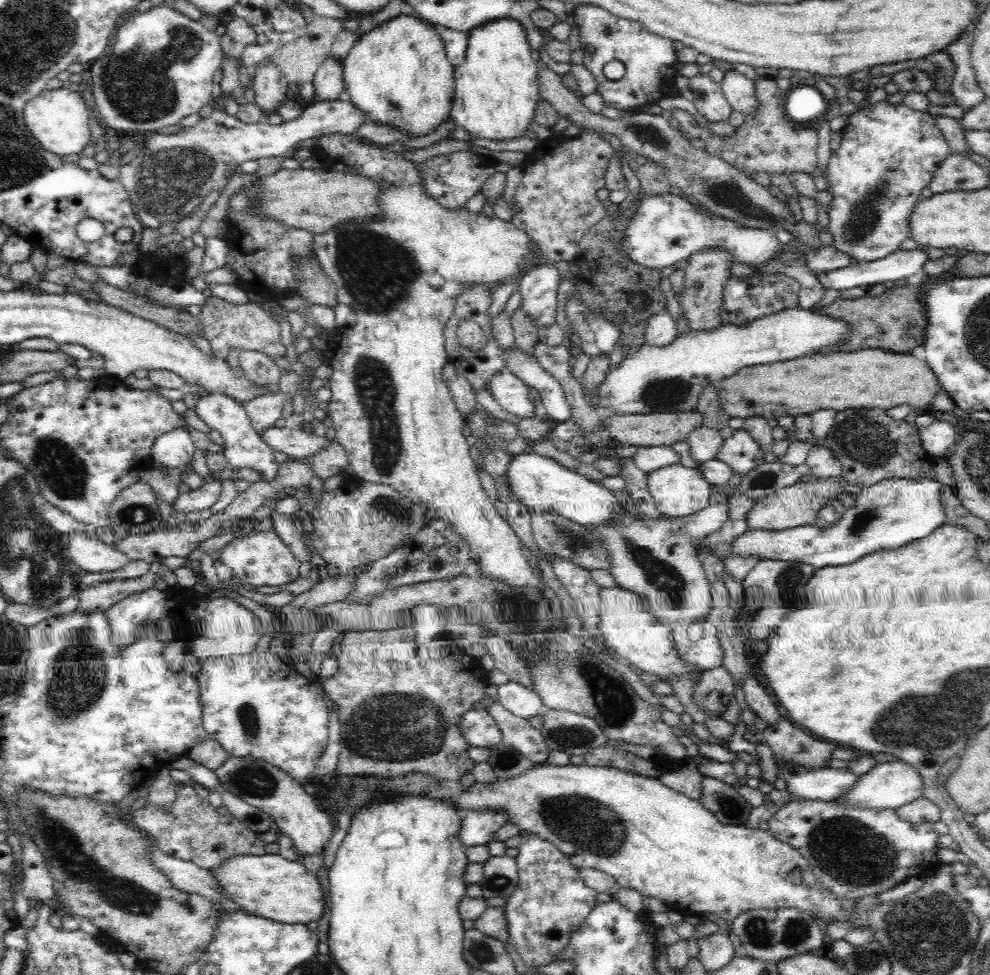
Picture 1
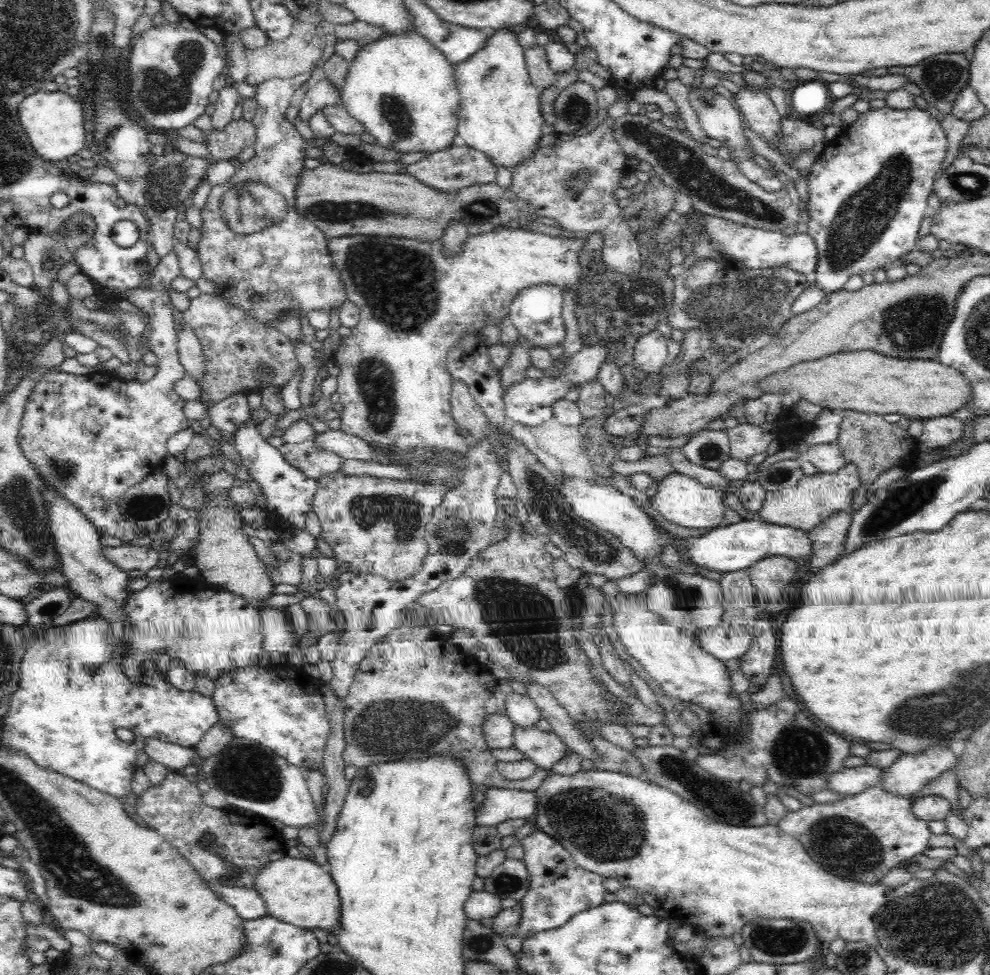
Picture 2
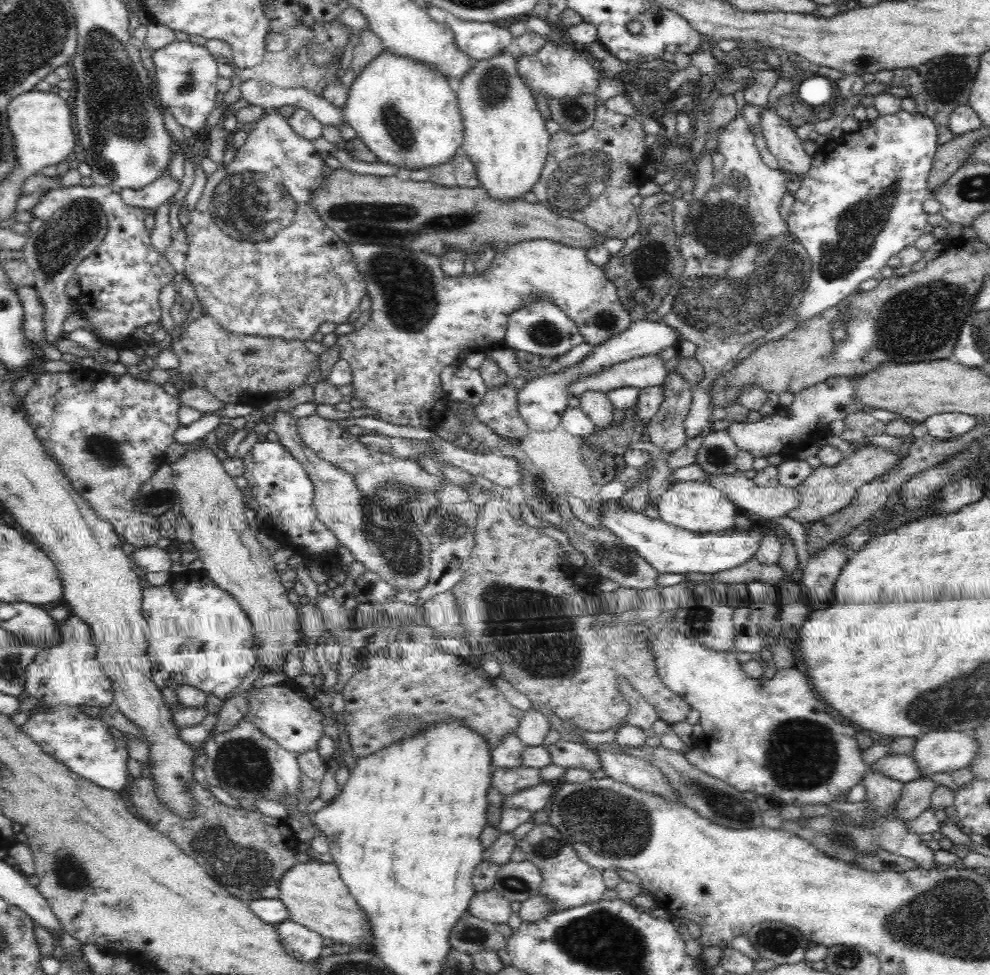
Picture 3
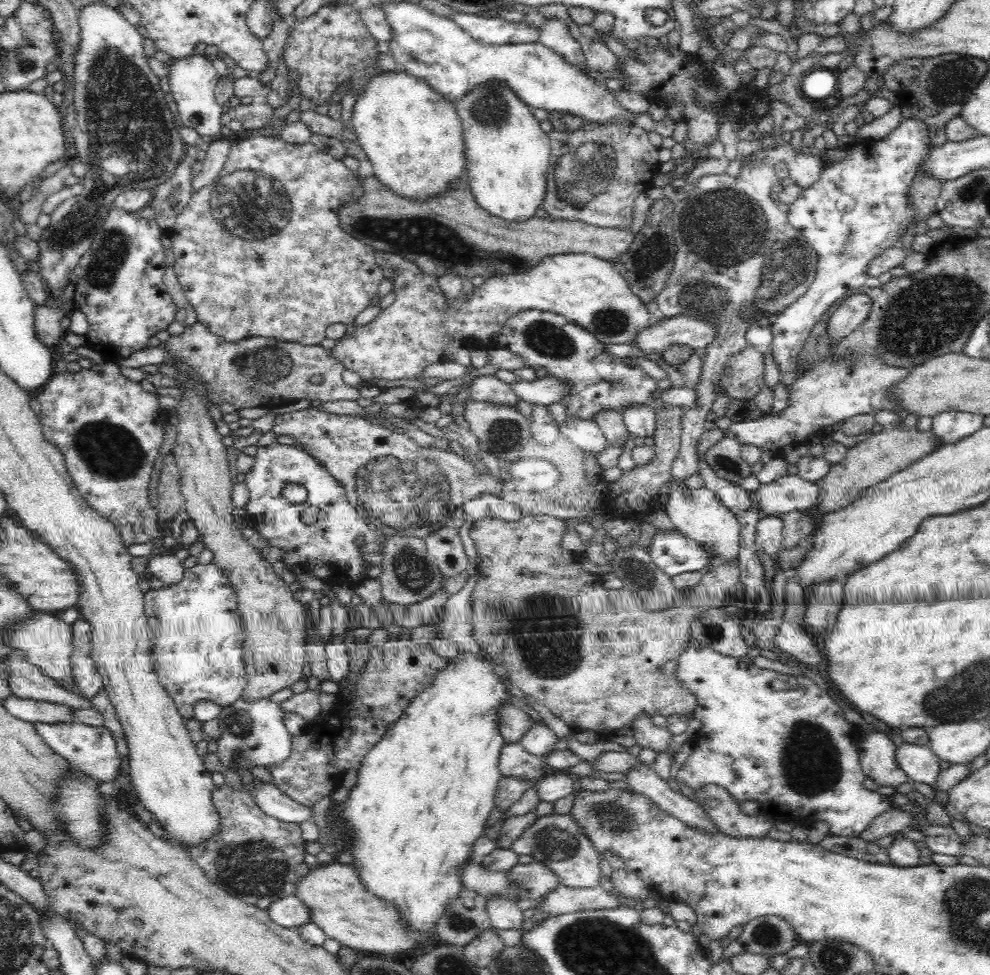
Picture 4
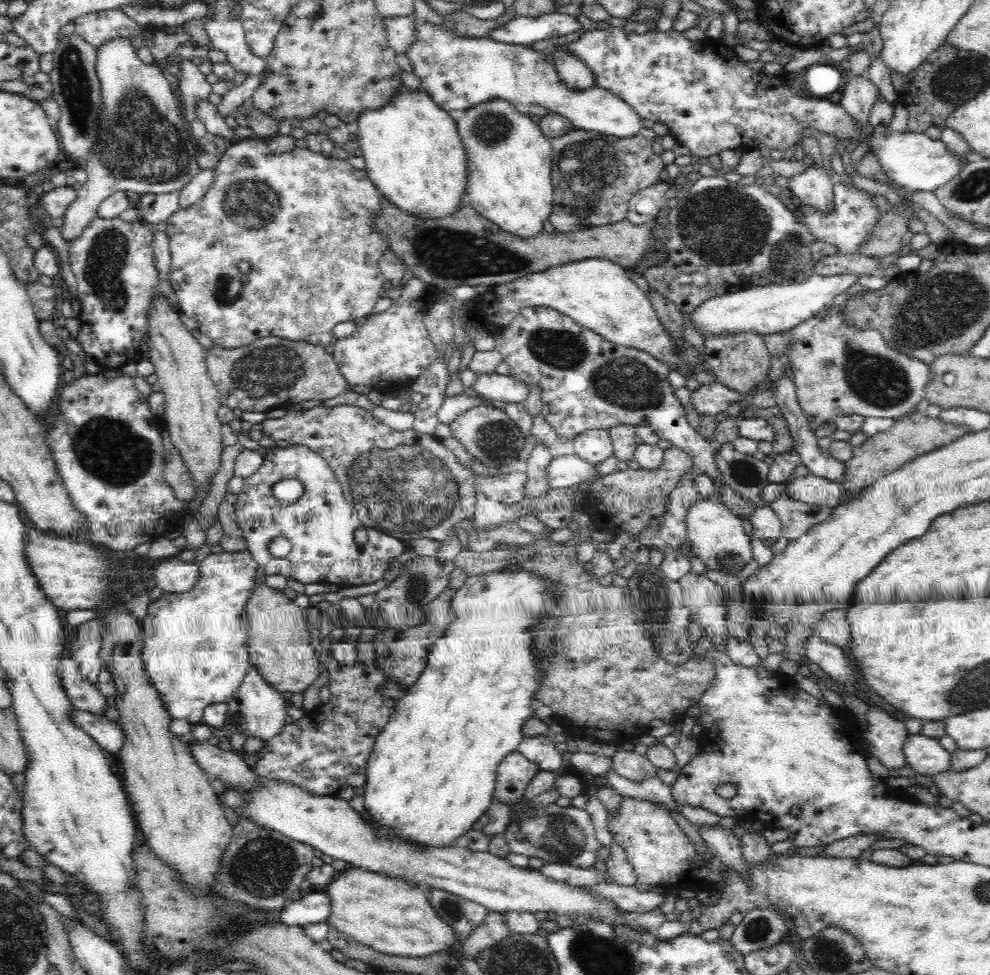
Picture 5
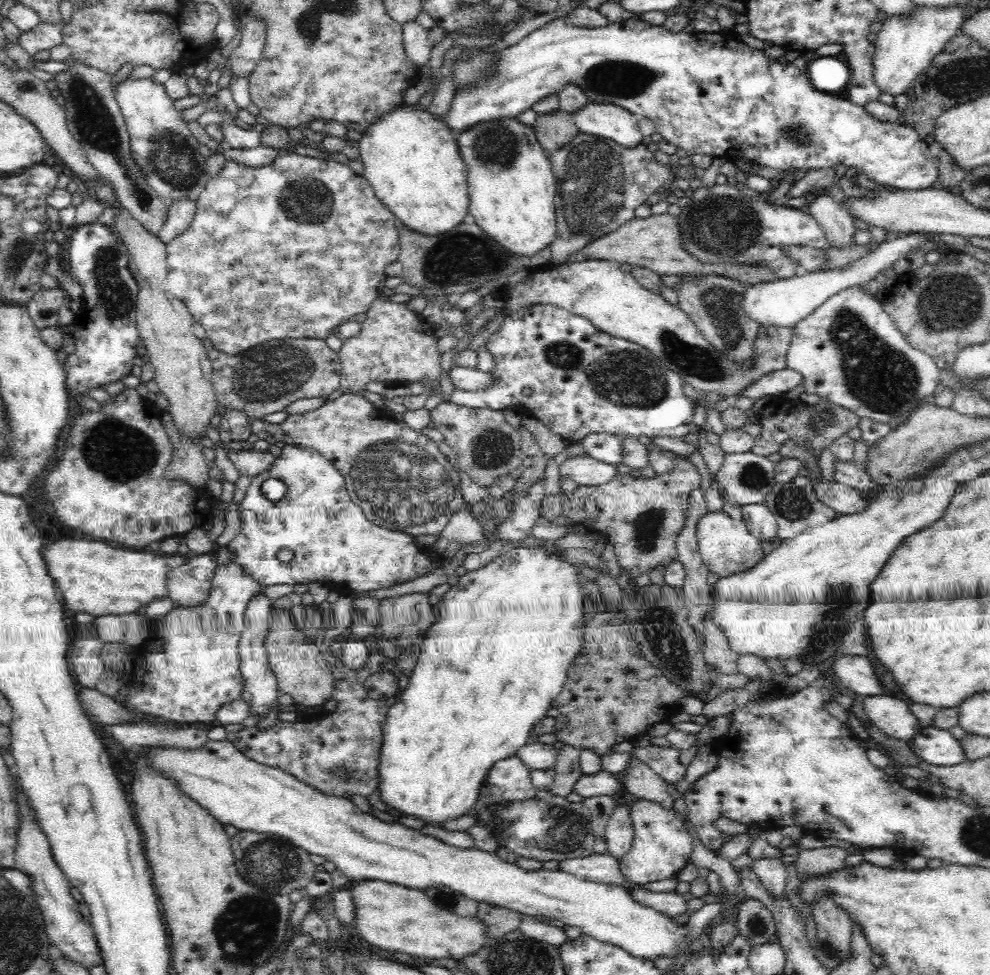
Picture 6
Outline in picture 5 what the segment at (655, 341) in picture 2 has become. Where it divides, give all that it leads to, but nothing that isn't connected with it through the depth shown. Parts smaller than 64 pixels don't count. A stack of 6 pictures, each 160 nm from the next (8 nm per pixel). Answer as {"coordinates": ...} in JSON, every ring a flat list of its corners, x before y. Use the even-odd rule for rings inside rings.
{"coordinates":[[497,373,480,375,473,388,478,394,486,396,486,398,512,402,513,404,522,404,528,398,527,384,512,379,511,376]]}

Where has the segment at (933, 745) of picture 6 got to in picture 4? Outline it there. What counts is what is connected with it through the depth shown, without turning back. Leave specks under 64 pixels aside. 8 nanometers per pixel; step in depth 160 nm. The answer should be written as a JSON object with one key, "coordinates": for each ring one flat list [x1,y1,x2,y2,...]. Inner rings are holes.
{"coordinates":[[902,744,896,748,894,760,911,783,932,786,941,772,940,760,926,745]]}

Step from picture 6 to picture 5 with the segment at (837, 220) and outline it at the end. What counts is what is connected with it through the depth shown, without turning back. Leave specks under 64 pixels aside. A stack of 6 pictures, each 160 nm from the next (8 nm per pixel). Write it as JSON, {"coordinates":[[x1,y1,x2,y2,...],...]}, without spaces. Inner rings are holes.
{"coordinates":[[809,164,806,169,788,178,788,191,793,192,801,205,828,212,835,208,832,198,832,180,818,164]]}

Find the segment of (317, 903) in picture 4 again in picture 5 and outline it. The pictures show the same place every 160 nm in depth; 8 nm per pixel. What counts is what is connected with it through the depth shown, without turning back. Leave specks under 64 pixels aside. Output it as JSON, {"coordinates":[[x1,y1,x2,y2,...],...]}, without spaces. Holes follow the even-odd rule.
{"coordinates":[[347,866,342,872,338,871,320,893,326,893,330,899,326,924,376,952,420,958,447,951,452,944,456,944,454,929,434,912,424,891,412,886,411,882]]}

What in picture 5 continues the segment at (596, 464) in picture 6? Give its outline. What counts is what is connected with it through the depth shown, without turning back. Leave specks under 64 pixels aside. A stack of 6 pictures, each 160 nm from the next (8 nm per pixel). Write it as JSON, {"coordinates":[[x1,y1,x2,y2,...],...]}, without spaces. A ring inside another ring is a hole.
{"coordinates":[[576,455,556,457,554,456,548,466,546,466,546,481,548,481,548,488,570,488,590,480,596,469,594,465,587,463,584,459,576,457]]}

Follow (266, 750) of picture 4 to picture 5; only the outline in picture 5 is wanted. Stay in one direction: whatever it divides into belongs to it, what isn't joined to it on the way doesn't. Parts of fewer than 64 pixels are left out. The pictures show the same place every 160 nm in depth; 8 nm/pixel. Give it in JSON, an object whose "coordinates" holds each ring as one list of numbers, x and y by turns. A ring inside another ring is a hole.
{"coordinates":[[250,664,248,672,240,685,235,690,233,699,227,703,228,715,224,727,230,732,230,736,242,733,248,738,260,739,268,744,286,728,287,706,286,698,280,691,276,691,272,685,264,681,264,677,256,671,256,667]]}

